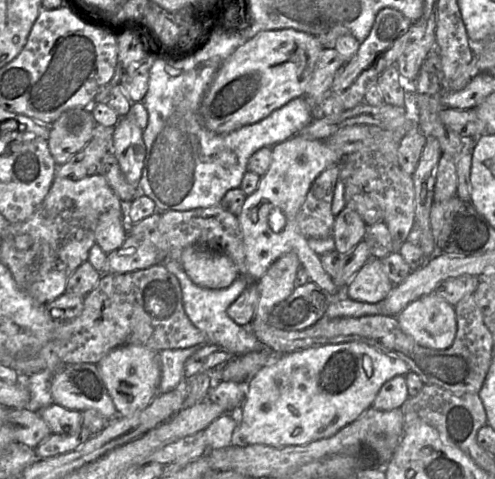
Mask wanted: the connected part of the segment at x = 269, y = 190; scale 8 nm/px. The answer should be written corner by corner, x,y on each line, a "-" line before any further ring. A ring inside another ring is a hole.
295,135
272,147
271,164
260,178
257,189
246,197
238,215
245,248
246,276
250,281
258,281
283,254
295,252
310,281
332,297
344,294
324,270
320,256
309,247
308,238
302,234
297,223
297,214
313,181
327,167
339,165
343,157
329,148
324,140
308,139
302,135
-
274,207
278,207
286,218
285,225
280,231
273,231
268,224
269,213

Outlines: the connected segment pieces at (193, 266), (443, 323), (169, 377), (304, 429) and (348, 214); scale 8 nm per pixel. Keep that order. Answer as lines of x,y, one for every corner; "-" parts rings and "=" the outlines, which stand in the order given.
188,247
182,251
179,263
195,284
205,288
227,288
239,277
232,260
215,250
=
433,292
409,303
396,317
402,330
423,347
446,349
455,339
455,309
=
193,346
184,349
164,349
158,351
161,369
158,393
172,391
185,379
185,362
199,347
200,346
=
346,342
340,344
326,344
322,346
305,348
294,352
282,354
274,363
260,369
246,383
246,397
241,409
236,413
238,427
236,441
246,445
268,445
274,447
305,445
314,441
329,438
342,428
355,421
364,411
372,407
373,401
381,387
396,376
406,376
409,366
396,355
388,355
378,349
362,342
=
345,206
335,217
333,239
335,250
340,254
352,250
363,240
367,224
361,216
349,206

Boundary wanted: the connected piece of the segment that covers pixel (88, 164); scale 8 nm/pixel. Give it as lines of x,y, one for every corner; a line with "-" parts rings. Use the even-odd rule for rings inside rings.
92,138
88,144
66,163
58,166
55,176
80,180
100,174
103,157
112,151
112,143
103,139

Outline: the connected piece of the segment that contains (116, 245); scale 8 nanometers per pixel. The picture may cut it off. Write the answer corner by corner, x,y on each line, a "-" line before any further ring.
109,211
99,218
95,230
95,241
105,253
119,249
128,236
128,225
125,214
121,211

